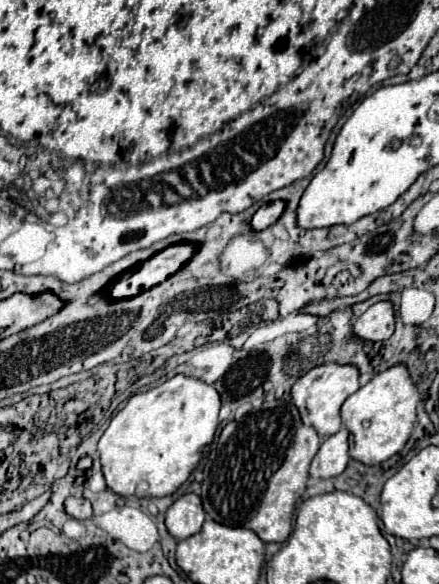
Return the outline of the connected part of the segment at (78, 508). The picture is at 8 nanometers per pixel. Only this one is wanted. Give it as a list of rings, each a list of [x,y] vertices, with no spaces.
[[[69,497],[65,501],[65,513],[75,519],[89,519],[93,515],[91,503],[85,497]]]

